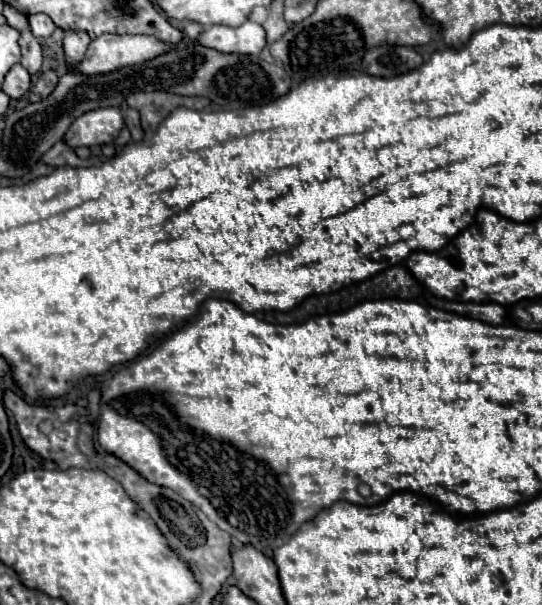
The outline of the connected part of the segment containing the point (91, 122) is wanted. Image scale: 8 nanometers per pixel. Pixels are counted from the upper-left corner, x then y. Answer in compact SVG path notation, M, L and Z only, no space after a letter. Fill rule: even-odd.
M98 108L82 114L76 118L66 136L64 142L72 148L78 146L96 146L96 144L110 144L124 128L124 118L118 108Z

